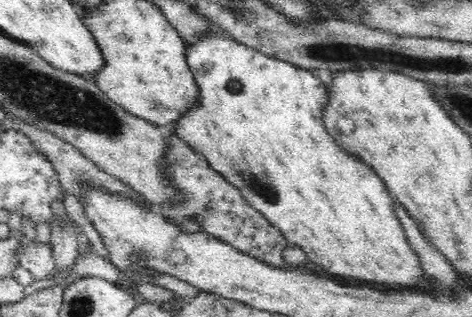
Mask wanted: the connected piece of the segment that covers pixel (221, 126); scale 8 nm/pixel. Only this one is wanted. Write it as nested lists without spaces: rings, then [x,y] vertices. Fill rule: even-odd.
[[[205,31],[200,39],[186,45],[185,52],[189,68],[192,70],[195,82],[199,87],[199,96],[198,103],[187,109],[174,122],[174,130],[182,142],[187,143],[197,154],[208,160],[209,166],[213,170],[216,170],[227,182],[238,188],[243,198],[255,210],[258,210],[271,225],[281,231],[289,245],[302,248],[310,265],[321,266],[327,274],[335,274],[335,276],[343,276],[343,278],[349,279],[364,279],[373,288],[379,286],[379,288],[410,287],[425,289],[426,291],[431,289],[432,281],[424,274],[419,257],[411,248],[405,233],[402,231],[399,218],[393,210],[395,199],[389,194],[385,183],[367,163],[361,161],[361,158],[357,155],[351,155],[351,153],[347,153],[345,149],[341,148],[326,129],[322,119],[322,110],[326,105],[328,94],[325,85],[319,81],[318,77],[313,75],[312,71],[267,56],[254,48],[241,44],[227,34],[215,33],[215,31]]]

